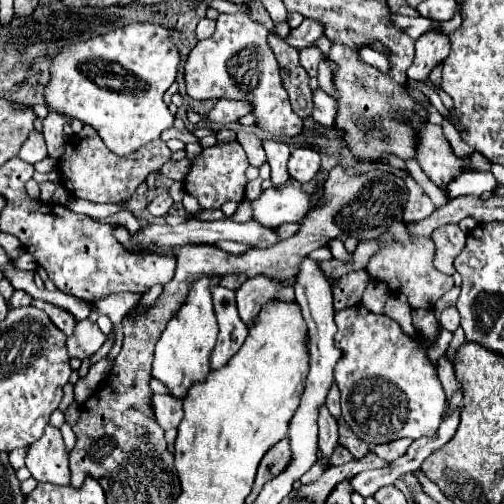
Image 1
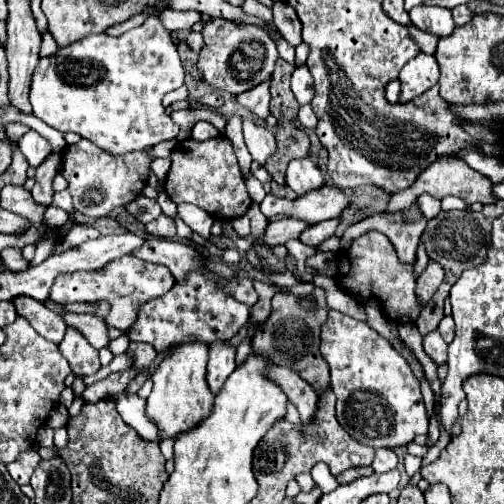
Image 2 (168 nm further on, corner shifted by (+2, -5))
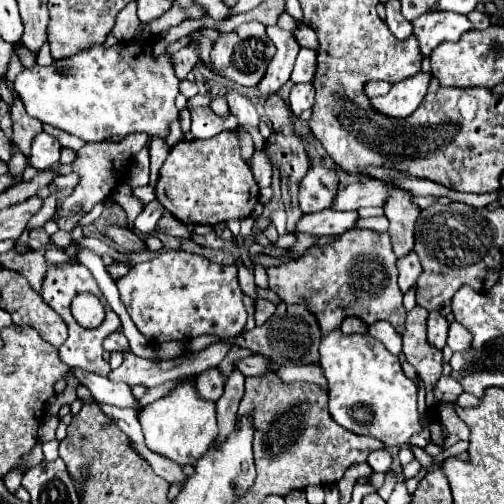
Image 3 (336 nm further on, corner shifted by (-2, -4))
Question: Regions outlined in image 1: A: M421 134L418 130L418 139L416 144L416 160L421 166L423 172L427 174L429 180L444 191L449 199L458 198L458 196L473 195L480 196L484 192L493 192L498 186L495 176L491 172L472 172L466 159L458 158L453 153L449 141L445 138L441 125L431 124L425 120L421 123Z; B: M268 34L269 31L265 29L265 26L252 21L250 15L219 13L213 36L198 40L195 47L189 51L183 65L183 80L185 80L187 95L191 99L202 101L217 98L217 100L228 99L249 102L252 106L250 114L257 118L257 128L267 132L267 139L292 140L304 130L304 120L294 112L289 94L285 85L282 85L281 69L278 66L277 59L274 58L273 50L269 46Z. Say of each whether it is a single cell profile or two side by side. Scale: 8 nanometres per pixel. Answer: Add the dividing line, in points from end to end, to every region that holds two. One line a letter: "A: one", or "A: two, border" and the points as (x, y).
A: two, border (468, 170), (464, 169), (446, 186), (444, 191)
B: one

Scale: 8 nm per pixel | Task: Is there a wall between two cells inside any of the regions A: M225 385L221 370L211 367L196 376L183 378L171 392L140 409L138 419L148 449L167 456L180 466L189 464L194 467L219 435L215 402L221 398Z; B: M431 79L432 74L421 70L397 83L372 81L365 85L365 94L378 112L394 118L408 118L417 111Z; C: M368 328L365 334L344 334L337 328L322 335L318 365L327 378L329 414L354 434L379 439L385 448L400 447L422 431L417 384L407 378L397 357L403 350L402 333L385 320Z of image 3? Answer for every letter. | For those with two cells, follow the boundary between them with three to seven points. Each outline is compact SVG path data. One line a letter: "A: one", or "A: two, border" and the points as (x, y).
A: two, border (196, 376), (195, 385), (197, 391), (204, 398), (211, 399), (214, 402)
B: two, border (392, 83), (386, 93), (370, 99)
C: two, border (367, 333), (378, 339), (396, 356)

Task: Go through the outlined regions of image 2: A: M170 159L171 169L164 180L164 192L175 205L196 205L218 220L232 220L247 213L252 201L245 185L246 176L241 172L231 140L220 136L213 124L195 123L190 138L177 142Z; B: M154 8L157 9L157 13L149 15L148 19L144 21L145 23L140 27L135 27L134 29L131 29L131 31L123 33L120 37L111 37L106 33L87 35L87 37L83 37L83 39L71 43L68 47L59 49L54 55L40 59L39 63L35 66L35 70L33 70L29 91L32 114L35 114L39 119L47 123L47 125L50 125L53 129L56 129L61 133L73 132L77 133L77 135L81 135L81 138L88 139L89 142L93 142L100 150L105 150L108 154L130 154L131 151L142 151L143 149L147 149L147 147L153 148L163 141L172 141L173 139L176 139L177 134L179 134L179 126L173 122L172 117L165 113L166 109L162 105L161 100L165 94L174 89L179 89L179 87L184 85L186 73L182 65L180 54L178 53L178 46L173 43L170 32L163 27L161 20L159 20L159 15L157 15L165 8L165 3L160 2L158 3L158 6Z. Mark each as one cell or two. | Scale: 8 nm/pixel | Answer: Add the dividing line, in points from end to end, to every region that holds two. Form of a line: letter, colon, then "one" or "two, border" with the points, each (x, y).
A: two, border (219, 136), (201, 141), (190, 138)
B: one

